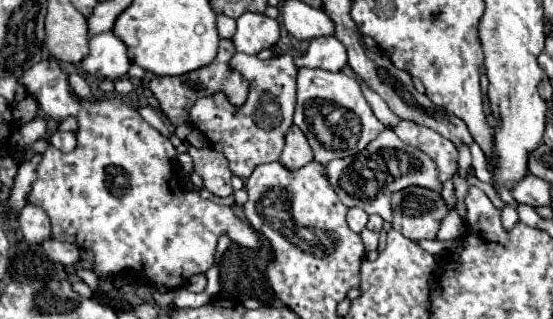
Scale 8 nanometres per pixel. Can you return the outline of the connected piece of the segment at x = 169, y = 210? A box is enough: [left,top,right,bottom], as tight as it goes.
[18,59,264,289]

